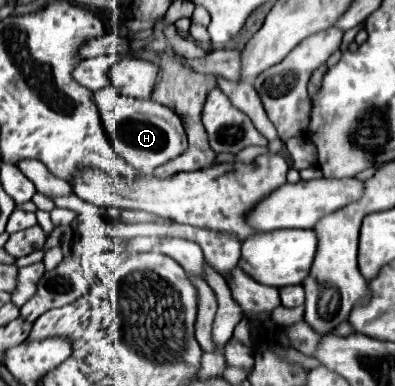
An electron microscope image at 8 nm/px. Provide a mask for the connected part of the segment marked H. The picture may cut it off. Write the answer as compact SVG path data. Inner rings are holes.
M112 86L102 88L100 92L94 92L94 102L100 110L100 118L102 118L106 134L110 136L110 144L114 152L140 172L152 172L160 164L180 156L184 148L188 146L182 122L178 120L176 114L168 112L166 106L148 102L148 100L134 100L130 96L118 94ZM152 110L156 112L156 116L146 114Z

